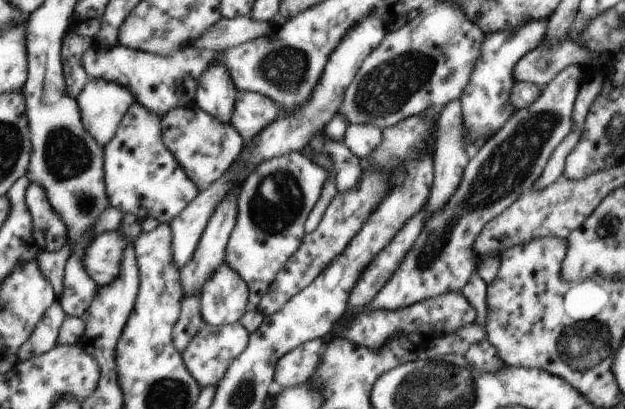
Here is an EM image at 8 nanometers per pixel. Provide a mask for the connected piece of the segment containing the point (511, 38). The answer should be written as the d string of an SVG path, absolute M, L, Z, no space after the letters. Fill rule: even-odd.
M547 20L532 21L518 29L485 35L477 64L474 65L470 80L463 90L463 95L459 98L463 114L463 126L469 132L473 142L477 143L475 148L488 140L497 130L500 130L504 126L504 122L516 110L509 99L511 88L516 83L513 77L513 68L525 54L544 42L543 36L547 29Z

